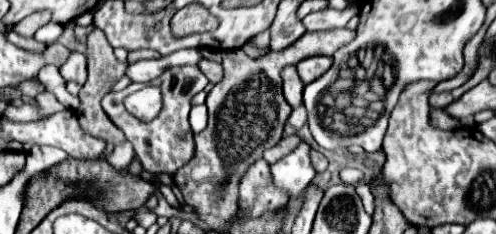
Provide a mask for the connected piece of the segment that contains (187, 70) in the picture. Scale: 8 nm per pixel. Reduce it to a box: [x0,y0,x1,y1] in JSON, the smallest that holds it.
[101,66,207,176]

